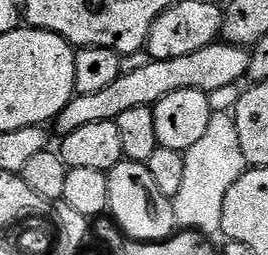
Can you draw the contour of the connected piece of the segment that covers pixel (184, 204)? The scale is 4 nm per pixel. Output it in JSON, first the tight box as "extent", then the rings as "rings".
{"extent":[172,111,246,238],"rings":[[[214,111],[211,122],[207,122],[203,138],[199,138],[199,142],[195,142],[195,146],[185,153],[183,187],[177,196],[172,197],[176,227],[200,232],[206,238],[218,235],[223,222],[223,198],[227,198],[227,190],[235,186],[246,170],[243,150],[239,150],[239,130],[235,130],[232,115],[228,111]]]}

